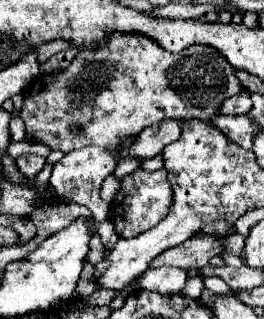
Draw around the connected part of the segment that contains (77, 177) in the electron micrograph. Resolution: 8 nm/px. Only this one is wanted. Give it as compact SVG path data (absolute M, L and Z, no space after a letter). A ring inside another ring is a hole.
M87 146L87 148L81 148L81 150L71 150L59 162L53 164L53 172L51 172L49 184L53 186L57 196L87 206L93 212L95 220L99 220L99 222L107 220L109 218L109 204L99 198L99 188L101 188L101 182L109 174L113 174L119 158L121 158L121 154L113 156L105 148L97 148L97 146Z

